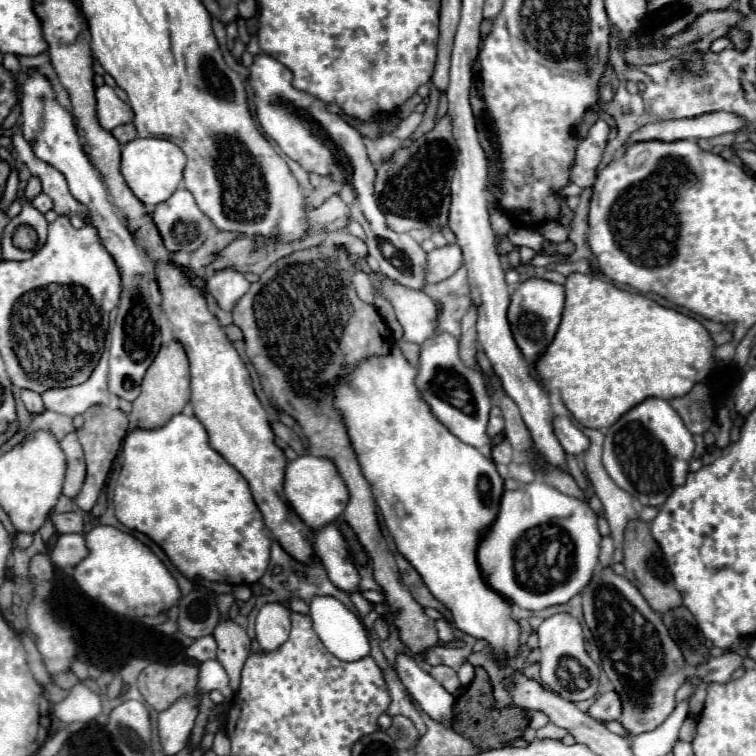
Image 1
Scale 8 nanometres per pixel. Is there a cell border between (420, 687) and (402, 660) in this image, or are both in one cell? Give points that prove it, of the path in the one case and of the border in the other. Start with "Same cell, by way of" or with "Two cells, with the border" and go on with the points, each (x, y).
Same cell, by way of (417, 675)

